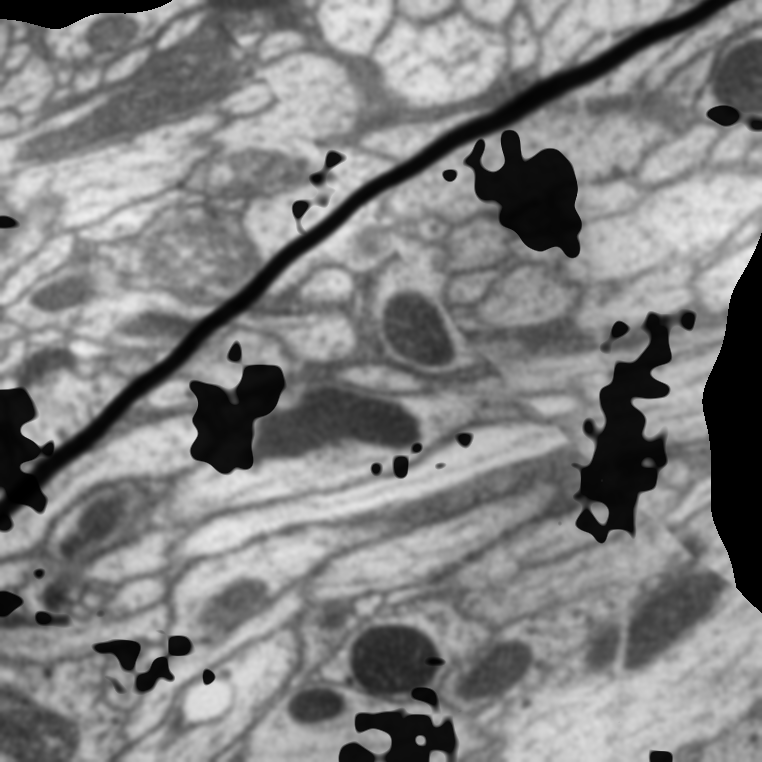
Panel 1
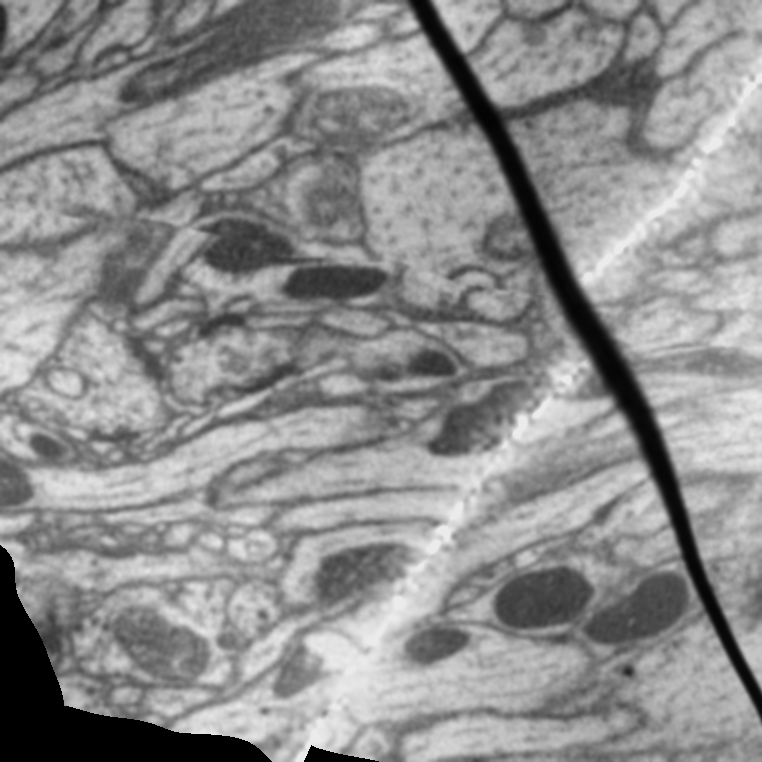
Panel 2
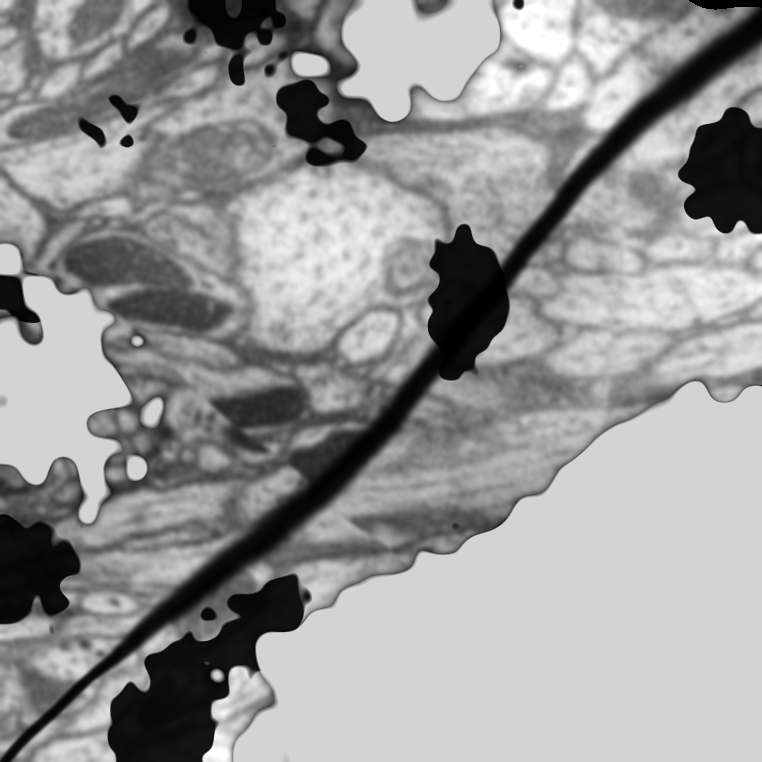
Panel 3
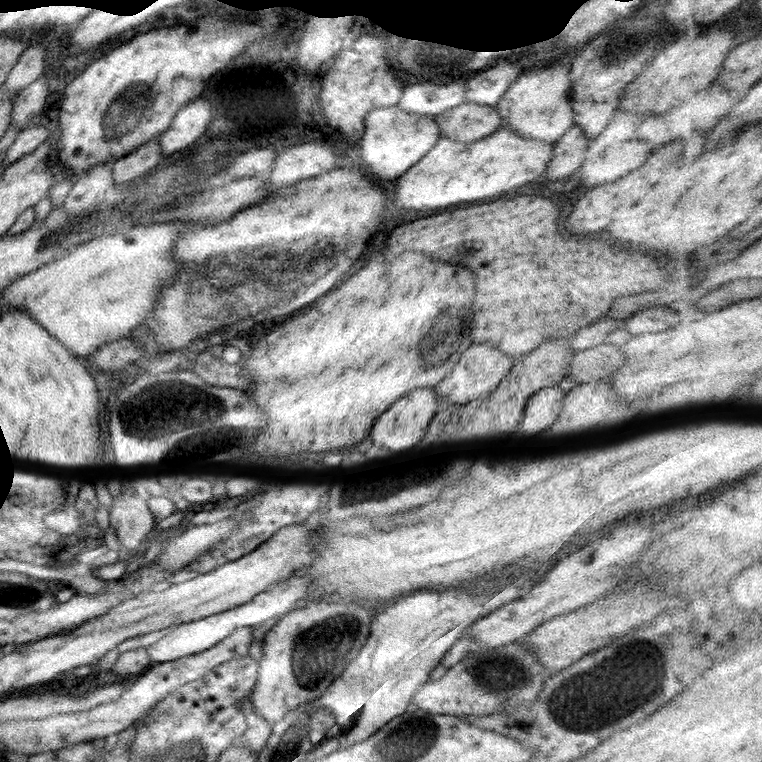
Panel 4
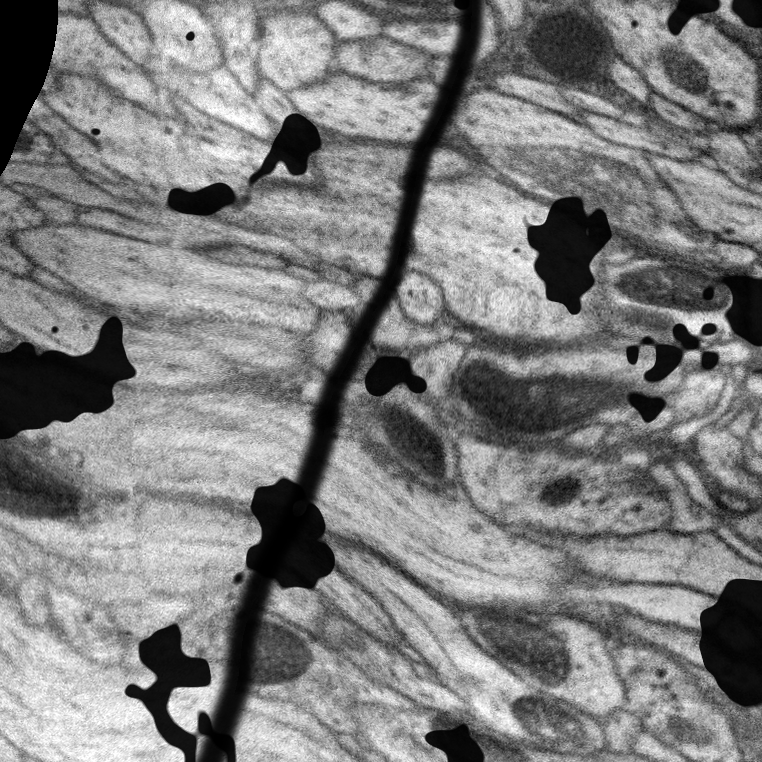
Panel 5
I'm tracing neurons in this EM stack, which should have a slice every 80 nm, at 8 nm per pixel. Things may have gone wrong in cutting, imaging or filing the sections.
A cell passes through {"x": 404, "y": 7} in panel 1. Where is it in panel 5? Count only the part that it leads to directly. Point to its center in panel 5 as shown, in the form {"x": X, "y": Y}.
{"x": 376, "y": 60}

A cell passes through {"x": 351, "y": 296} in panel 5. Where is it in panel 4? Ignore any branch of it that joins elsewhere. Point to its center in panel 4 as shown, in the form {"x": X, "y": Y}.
{"x": 597, "y": 363}

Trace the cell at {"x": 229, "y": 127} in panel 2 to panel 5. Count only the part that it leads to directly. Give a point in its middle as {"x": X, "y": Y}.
{"x": 719, "y": 207}

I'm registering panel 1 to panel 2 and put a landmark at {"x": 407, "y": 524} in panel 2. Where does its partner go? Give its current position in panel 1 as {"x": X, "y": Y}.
{"x": 244, "y": 551}

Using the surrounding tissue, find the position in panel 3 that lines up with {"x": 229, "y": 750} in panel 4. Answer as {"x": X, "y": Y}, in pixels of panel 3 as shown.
{"x": 105, "y": 688}

